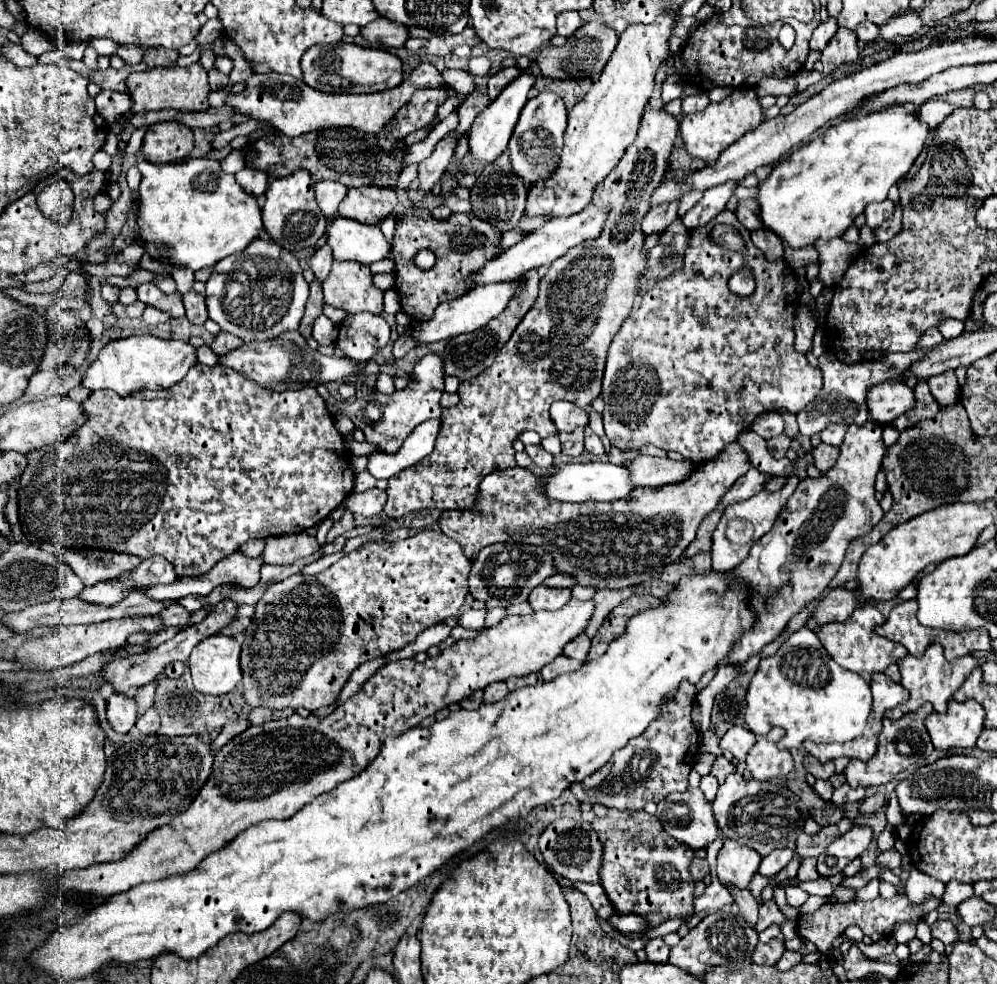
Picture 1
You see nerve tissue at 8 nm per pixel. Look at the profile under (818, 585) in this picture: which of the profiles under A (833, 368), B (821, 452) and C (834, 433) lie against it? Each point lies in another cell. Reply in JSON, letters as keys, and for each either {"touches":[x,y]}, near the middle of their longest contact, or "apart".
{"A":{"touches":[858,425]},"B":{"touches":[834,462]},"C":{"touches":[843,437]}}

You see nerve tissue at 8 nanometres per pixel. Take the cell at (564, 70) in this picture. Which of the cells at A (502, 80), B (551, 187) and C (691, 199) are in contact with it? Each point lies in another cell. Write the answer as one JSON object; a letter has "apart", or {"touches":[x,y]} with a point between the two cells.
{"A":"apart","B":{"touches":[610,56]},"C":"apart"}

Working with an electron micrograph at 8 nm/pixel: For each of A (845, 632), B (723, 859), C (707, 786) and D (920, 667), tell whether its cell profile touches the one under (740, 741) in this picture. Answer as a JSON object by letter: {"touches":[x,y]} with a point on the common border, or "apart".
{"A":"apart","B":"apart","C":"apart","D":"apart"}

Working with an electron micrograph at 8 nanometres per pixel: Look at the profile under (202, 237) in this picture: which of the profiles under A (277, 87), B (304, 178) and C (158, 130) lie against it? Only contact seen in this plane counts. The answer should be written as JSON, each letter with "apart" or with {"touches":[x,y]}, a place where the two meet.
{"A":"apart","B":{"touches":[261,215]},"C":{"touches":[162,164]}}

